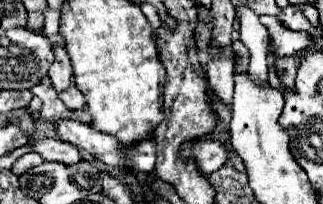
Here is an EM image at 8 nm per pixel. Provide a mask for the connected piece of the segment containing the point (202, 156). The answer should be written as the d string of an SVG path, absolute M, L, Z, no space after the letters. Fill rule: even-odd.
M197 140L197 144L187 144L187 158L191 156L195 156L203 174L211 174L229 160L229 150L217 140Z

